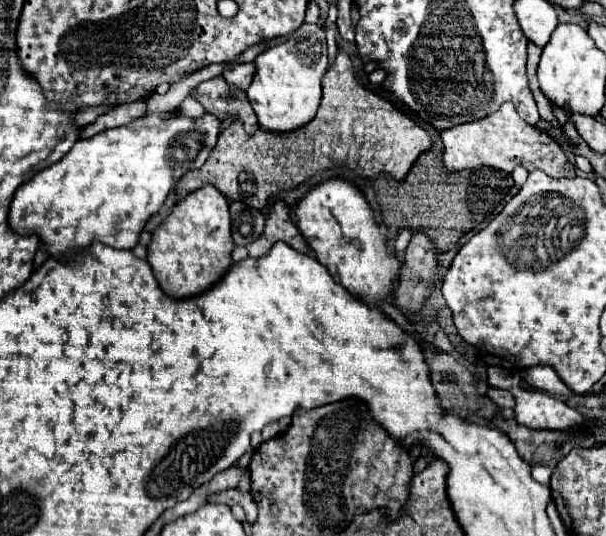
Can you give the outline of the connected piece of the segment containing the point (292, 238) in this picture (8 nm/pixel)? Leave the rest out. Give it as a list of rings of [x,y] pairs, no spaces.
[[[275,201],[273,203],[273,207],[271,207],[271,211],[267,215],[265,229],[263,229],[261,237],[255,239],[253,243],[249,243],[247,251],[249,251],[251,257],[265,255],[275,241],[285,241],[287,245],[291,245],[297,251],[311,253],[307,243],[305,243],[305,239],[303,239],[303,235],[299,233],[299,229],[295,227],[295,223],[291,219],[289,207],[283,201]]]

